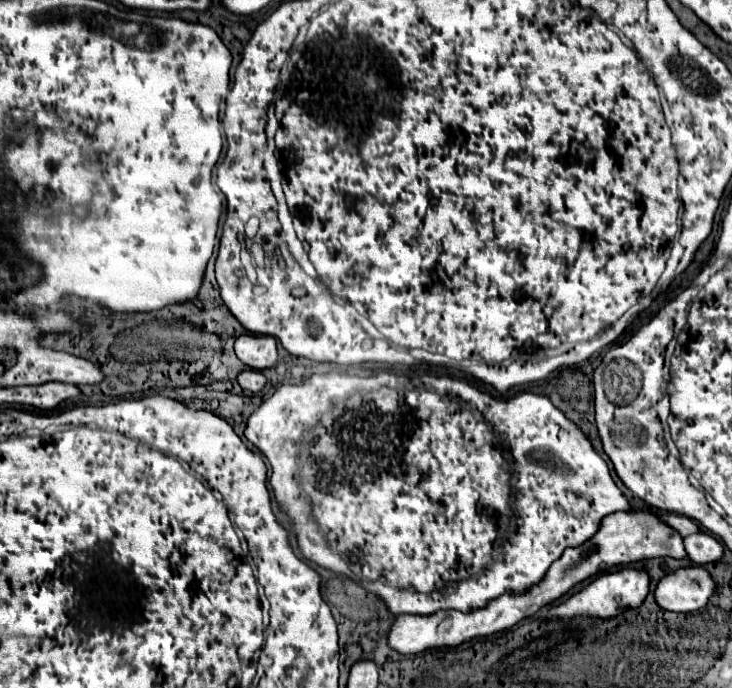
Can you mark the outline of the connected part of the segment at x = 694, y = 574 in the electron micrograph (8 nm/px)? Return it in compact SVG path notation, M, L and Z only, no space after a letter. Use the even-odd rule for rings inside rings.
M684 567L668 573L656 587L656 601L660 607L678 613L702 609L716 591L716 581L704 567Z

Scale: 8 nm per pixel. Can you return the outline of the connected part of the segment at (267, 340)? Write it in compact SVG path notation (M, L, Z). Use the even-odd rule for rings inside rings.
M244 333L236 339L236 355L242 363L254 369L266 369L274 367L278 359L276 351L276 339L268 335L252 335Z

